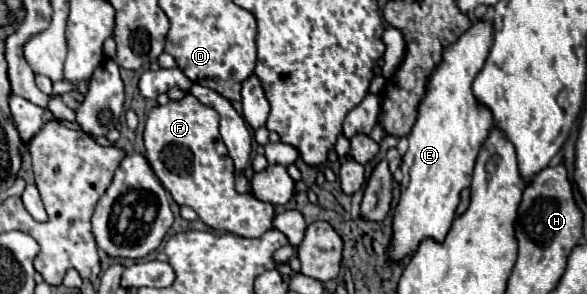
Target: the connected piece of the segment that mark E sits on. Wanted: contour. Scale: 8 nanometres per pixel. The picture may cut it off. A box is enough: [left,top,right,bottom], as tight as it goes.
[392,20,494,260]

